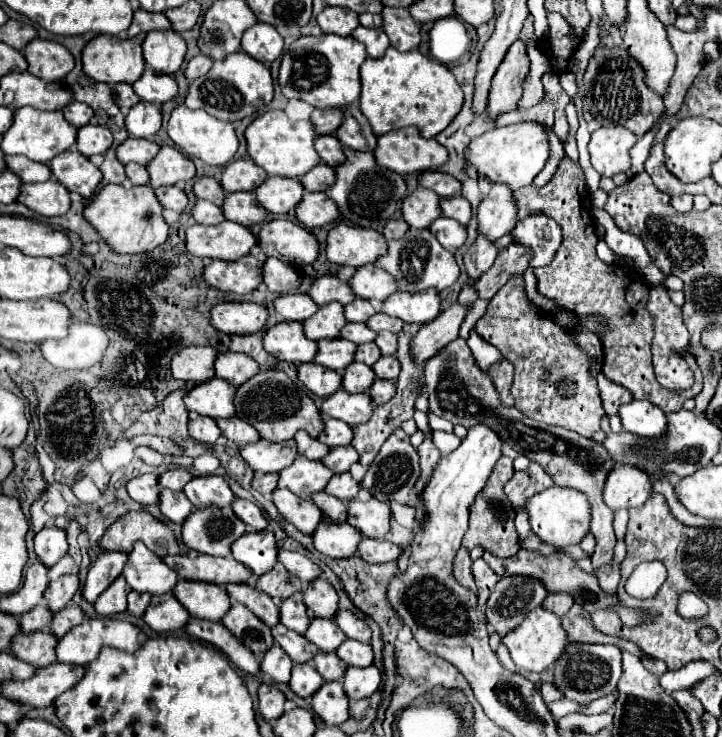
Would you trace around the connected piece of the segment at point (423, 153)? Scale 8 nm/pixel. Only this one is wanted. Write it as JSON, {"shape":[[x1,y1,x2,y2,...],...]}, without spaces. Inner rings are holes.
{"shape":[[408,127,380,135,374,157,380,167,408,175,442,167,448,151,436,139,424,139,416,127]]}

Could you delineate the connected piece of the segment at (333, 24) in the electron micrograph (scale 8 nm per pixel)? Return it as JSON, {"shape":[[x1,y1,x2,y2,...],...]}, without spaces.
{"shape":[[326,7,318,15,318,25,324,33,336,33,346,37,360,23,358,23,358,15,354,11,348,11,348,7]]}

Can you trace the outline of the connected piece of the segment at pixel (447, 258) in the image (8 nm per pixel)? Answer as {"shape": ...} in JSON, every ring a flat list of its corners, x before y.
{"shape":[[410,229,402,239,388,243,388,253,380,257,378,263,398,279,400,291,424,291,428,287,442,291,452,287,460,275,454,255,448,253,428,229]]}

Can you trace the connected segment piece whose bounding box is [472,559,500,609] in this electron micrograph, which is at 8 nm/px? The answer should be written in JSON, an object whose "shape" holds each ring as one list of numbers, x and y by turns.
{"shape":[[476,559,474,561,474,579,476,579,476,585,478,585,478,607,482,609,494,589,494,585,498,583,498,575,488,567,488,563,484,559]]}

